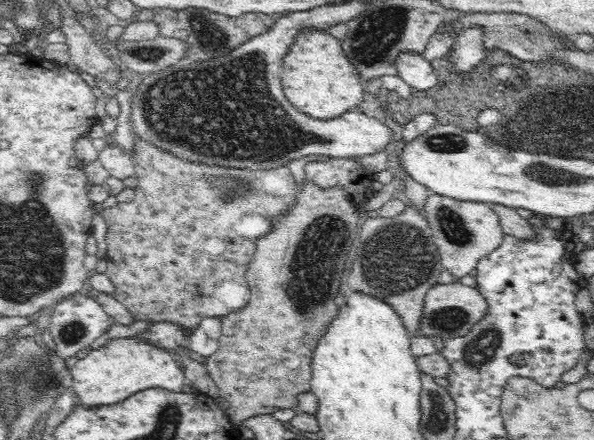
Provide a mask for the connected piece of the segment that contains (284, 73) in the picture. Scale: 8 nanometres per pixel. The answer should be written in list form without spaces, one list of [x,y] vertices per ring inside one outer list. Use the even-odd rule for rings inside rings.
[[[306,29],[298,33],[295,42],[284,53],[280,63],[280,75],[278,75],[283,97],[292,103],[298,111],[317,120],[325,120],[342,115],[344,111],[356,109],[363,100],[363,88],[361,78],[354,66],[346,59],[340,50],[341,41],[326,31]]]

